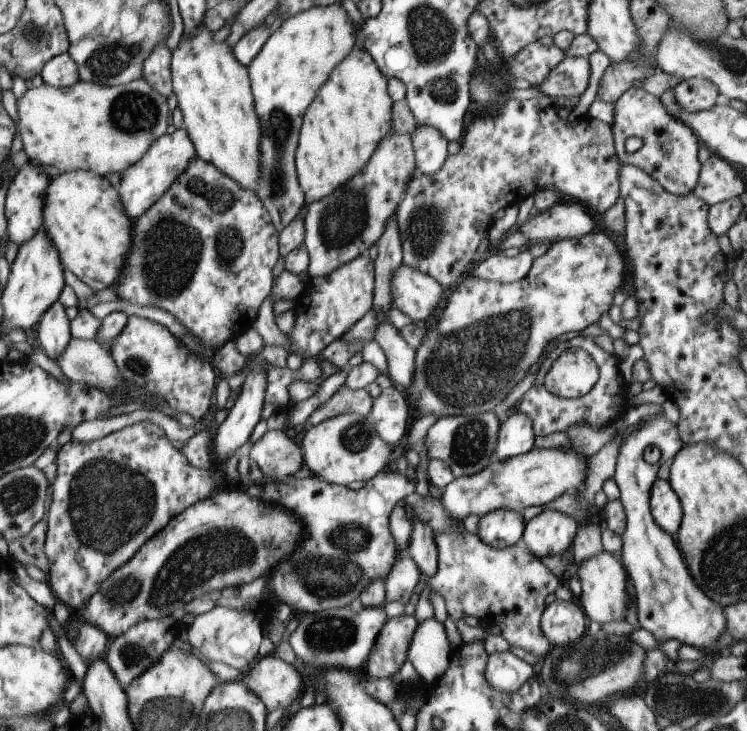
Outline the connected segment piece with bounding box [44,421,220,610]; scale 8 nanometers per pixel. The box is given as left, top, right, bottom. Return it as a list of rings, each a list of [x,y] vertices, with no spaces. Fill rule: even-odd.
[[[140,421],[136,424],[125,426],[122,430],[112,432],[110,436],[95,440],[94,442],[69,441],[60,447],[60,452],[56,452],[55,462],[57,464],[57,474],[54,482],[51,482],[52,495],[50,506],[48,506],[45,516],[47,530],[44,552],[48,558],[48,562],[50,562],[50,572],[47,574],[48,583],[58,601],[61,601],[69,608],[81,610],[86,606],[90,598],[98,592],[98,589],[102,586],[102,582],[110,574],[118,570],[121,566],[124,566],[152,536],[158,534],[160,530],[164,530],[172,518],[178,516],[180,512],[184,512],[192,504],[196,504],[196,502],[212,496],[215,492],[216,484],[220,483],[216,482],[216,478],[210,474],[209,470],[194,468],[188,462],[184,453],[172,445],[170,436],[164,432],[164,429],[150,421]]]

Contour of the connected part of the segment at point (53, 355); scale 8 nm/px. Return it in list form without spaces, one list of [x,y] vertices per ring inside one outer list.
[[[56,301],[42,314],[38,326],[38,340],[44,354],[50,360],[58,360],[71,338],[70,321],[66,316],[65,307]]]

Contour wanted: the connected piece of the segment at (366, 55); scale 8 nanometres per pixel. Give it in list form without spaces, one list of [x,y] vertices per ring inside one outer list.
[[[355,46],[352,52],[340,62],[330,73],[324,86],[318,90],[314,102],[310,104],[304,114],[304,124],[300,130],[295,165],[300,190],[304,192],[305,208],[330,196],[334,190],[338,190],[344,182],[354,178],[372,158],[378,144],[384,140],[384,136],[392,133],[392,107],[393,100],[387,89],[387,78],[382,74],[370,53],[360,46]]]

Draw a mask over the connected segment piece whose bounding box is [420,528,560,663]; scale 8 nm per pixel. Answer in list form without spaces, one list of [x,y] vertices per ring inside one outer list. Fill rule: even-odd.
[[[460,528],[435,532],[434,542],[438,550],[438,570],[433,577],[424,579],[420,588],[424,588],[426,592],[438,592],[444,598],[447,616],[454,622],[464,616],[477,616],[484,625],[498,625],[502,638],[505,638],[510,646],[523,648],[534,654],[540,663],[552,647],[542,634],[541,616],[546,606],[546,597],[560,587],[558,577],[547,570],[537,556],[521,545],[506,549],[487,548],[478,535],[464,532]]]

